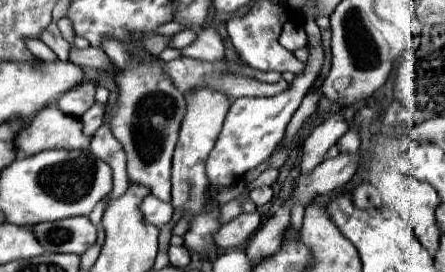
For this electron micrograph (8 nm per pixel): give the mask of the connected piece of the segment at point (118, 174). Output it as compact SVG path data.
M102 124L90 144L90 152L94 156L100 156L100 160L108 162L108 166L112 168L112 182L114 188L110 192L110 198L118 198L126 192L128 188L128 176L126 176L126 154L122 152L122 144L114 138L114 134L110 132L108 124Z

